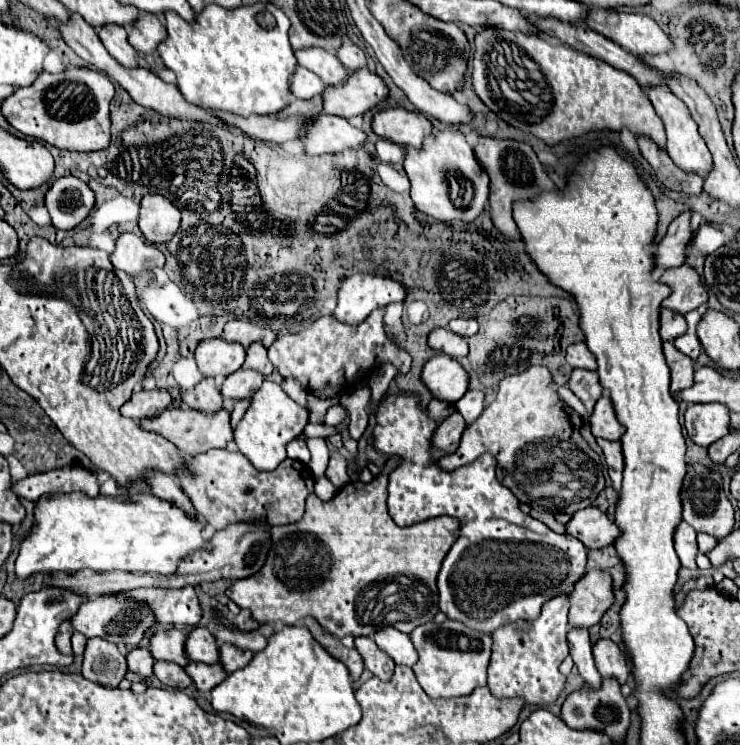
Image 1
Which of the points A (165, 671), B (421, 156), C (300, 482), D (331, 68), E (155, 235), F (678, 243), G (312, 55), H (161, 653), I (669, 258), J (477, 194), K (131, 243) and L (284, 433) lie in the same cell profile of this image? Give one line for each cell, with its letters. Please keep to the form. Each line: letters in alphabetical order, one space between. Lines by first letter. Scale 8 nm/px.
A
B J
C
D G
E
F I
H
K
L

